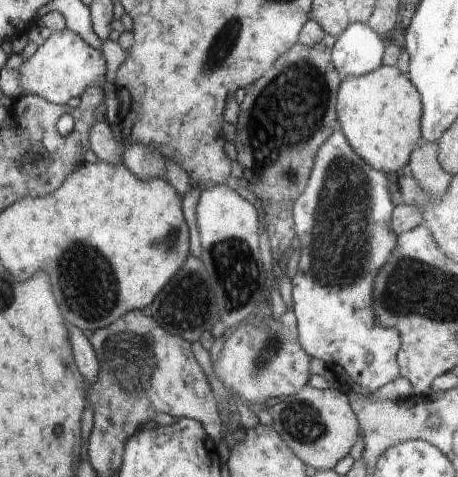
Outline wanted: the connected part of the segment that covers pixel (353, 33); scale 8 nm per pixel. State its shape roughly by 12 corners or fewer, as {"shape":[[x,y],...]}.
{"shape":[[350,24],[332,47],[343,79],[382,66],[386,40]]}

